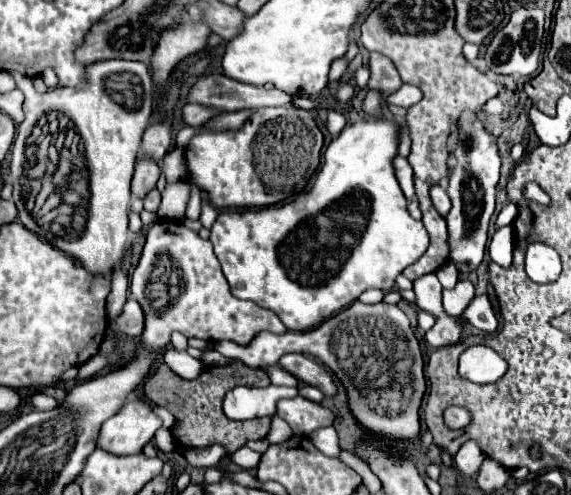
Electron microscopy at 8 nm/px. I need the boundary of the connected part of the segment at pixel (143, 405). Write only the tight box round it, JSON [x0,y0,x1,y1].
[98,398,162,456]

